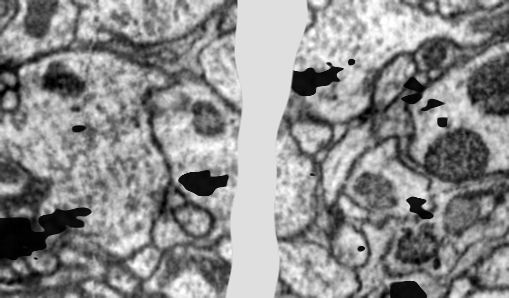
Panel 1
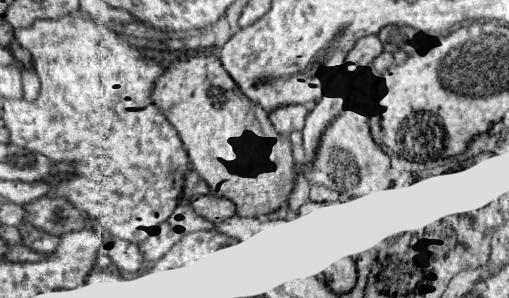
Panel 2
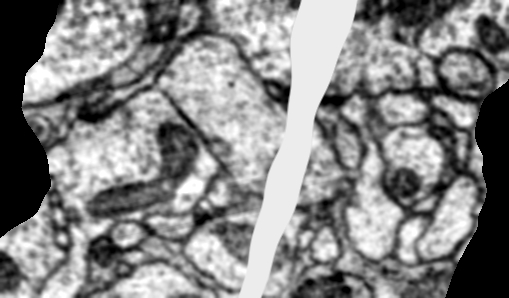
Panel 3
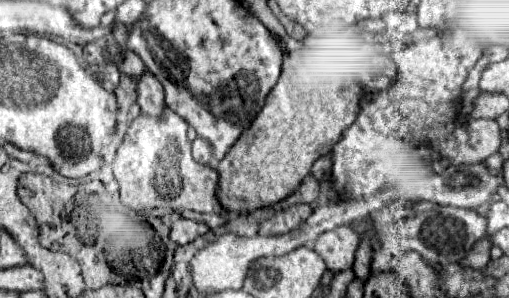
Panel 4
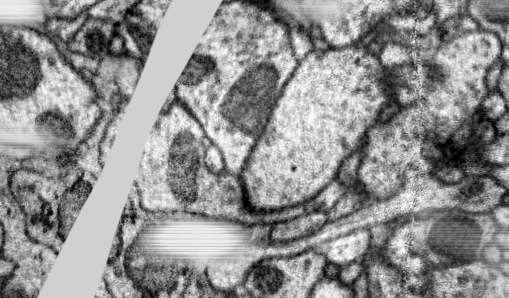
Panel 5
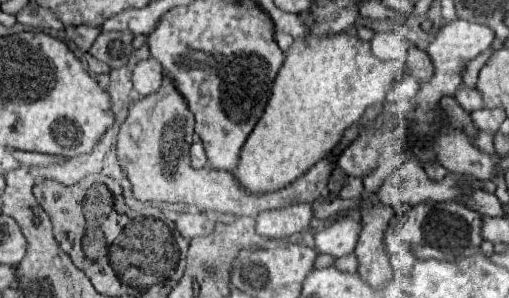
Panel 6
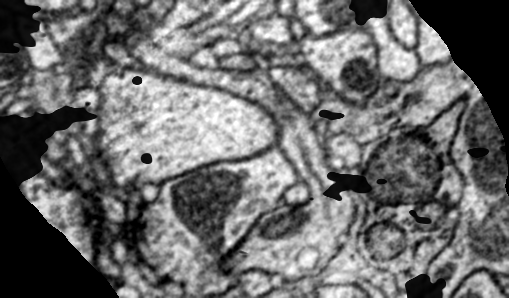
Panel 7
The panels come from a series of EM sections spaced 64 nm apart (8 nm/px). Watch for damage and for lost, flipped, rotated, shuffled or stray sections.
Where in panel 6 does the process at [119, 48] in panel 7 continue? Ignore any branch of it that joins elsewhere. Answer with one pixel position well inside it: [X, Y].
[406, 87]

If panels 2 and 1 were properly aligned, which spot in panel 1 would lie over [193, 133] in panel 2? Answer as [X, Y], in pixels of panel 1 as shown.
[174, 148]

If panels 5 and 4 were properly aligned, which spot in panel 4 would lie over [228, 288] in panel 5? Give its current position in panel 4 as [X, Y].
[217, 283]

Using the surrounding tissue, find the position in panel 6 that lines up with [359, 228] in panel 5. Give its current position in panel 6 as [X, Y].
[347, 222]

